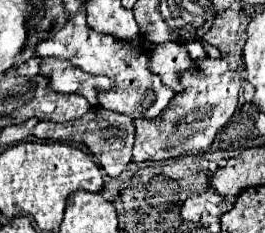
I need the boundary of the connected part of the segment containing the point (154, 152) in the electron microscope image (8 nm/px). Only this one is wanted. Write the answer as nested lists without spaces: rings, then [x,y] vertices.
[[[203,59],[195,61],[189,73],[181,79],[185,85],[183,93],[177,93],[161,117],[153,121],[137,119],[135,125],[135,143],[133,143],[133,161],[165,161],[183,155],[205,153],[217,131],[229,123],[237,107],[237,93],[241,87],[241,77],[237,71],[231,71],[225,59]]]

